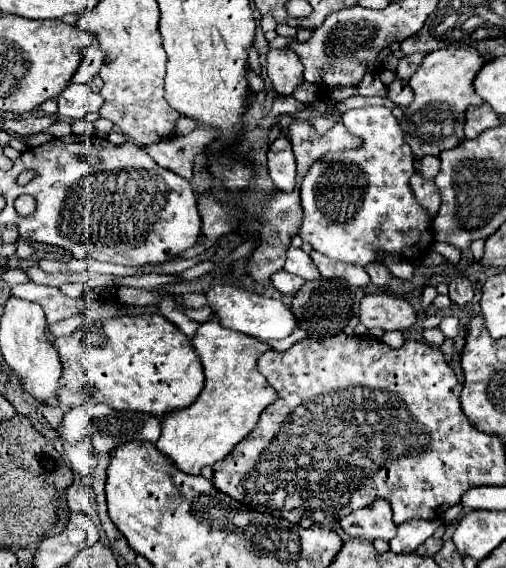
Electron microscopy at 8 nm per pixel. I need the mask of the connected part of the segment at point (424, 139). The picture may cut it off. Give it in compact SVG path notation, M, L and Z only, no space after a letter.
M473 46L443 48L427 54L417 72L411 76L409 86L415 92L415 100L405 110L399 124L417 160L427 154L439 156L441 150L455 148L455 144L463 138L463 120L467 106L483 102L483 98L479 98L473 88L473 80L485 62L487 58Z

